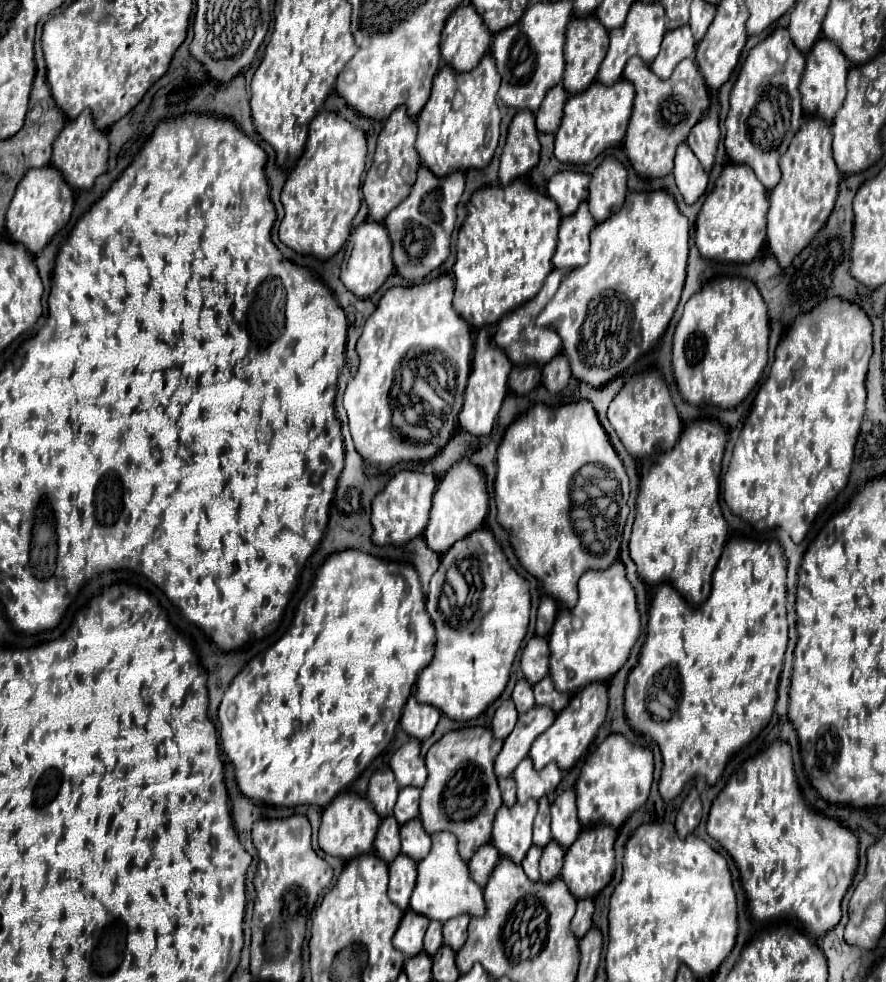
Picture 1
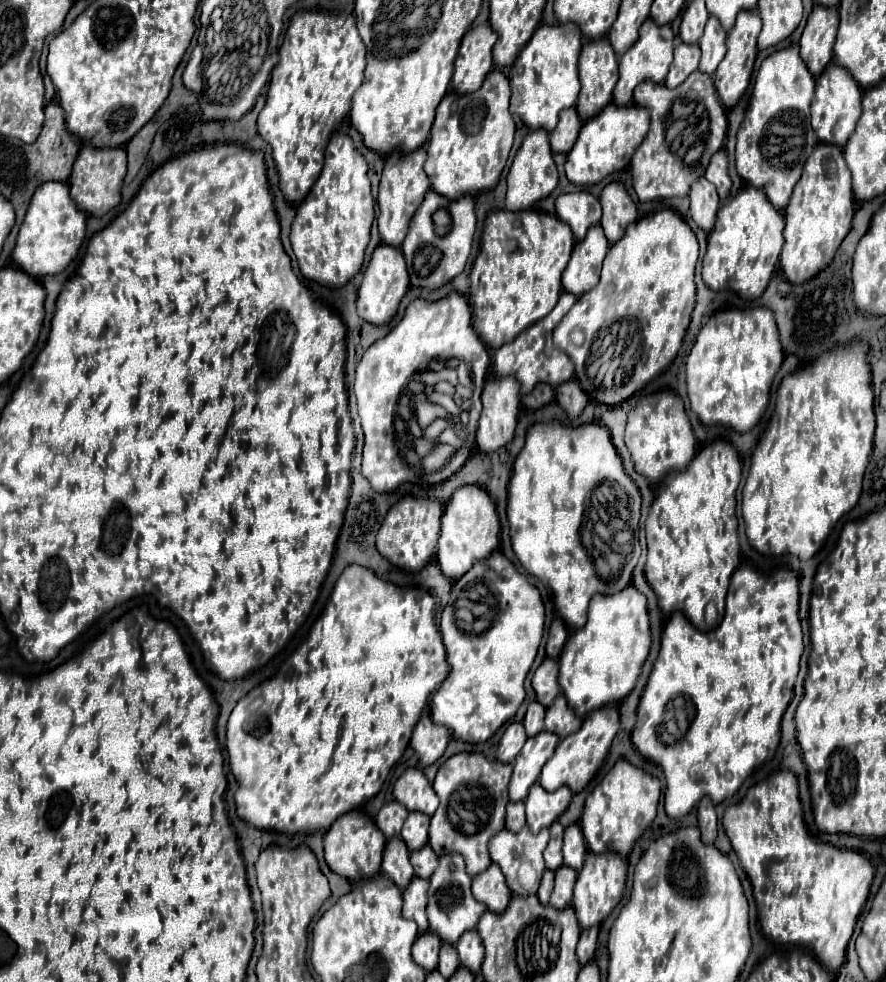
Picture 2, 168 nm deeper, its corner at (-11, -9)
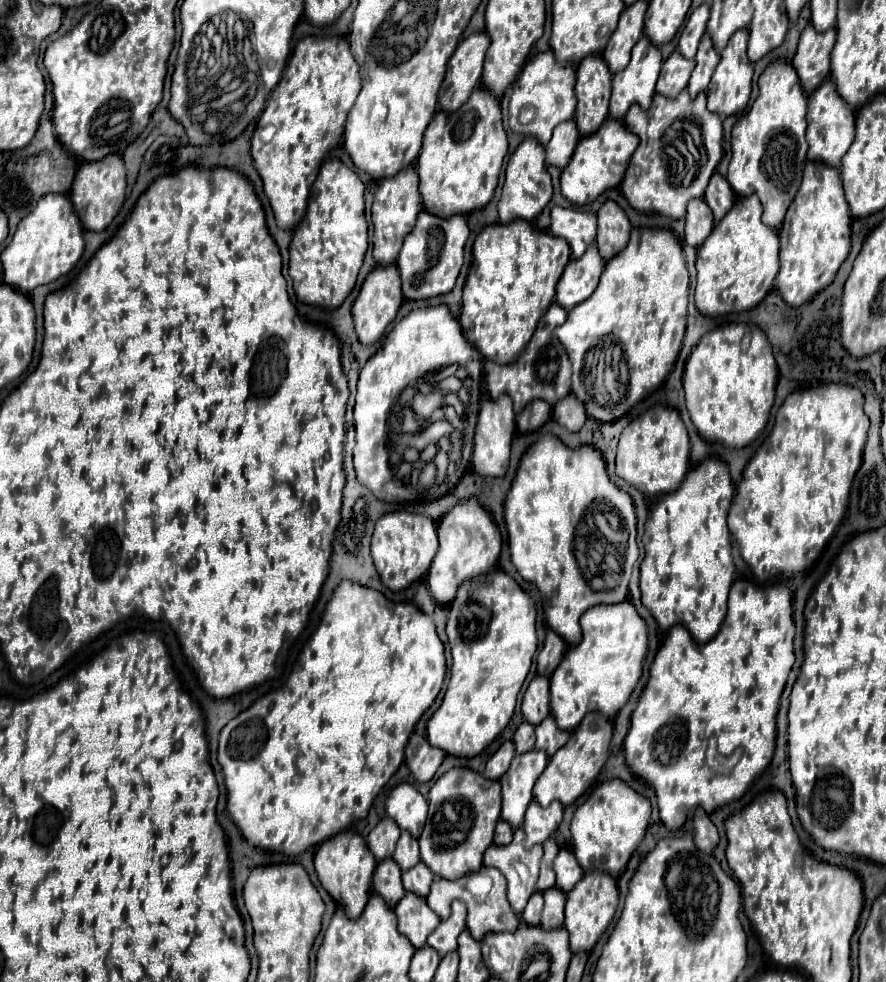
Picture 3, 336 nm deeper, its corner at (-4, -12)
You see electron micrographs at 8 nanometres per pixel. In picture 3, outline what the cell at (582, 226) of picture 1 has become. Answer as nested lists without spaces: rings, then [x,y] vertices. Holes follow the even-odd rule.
[[[595,244],[589,246],[581,258],[571,260],[567,264],[567,268],[557,284],[555,302],[561,308],[571,310],[579,302],[587,300],[595,292],[603,268],[605,268],[605,262],[601,260],[597,246]]]

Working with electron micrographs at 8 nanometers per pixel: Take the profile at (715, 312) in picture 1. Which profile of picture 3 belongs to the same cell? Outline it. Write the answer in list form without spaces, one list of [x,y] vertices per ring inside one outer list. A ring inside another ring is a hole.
[[[729,324],[705,334],[697,344],[697,348],[691,352],[683,374],[685,404],[695,428],[705,440],[721,442],[729,448],[749,446],[767,426],[771,406],[775,400],[775,384],[777,384],[777,368],[771,344],[767,336],[761,332],[761,328],[753,328],[747,324]]]

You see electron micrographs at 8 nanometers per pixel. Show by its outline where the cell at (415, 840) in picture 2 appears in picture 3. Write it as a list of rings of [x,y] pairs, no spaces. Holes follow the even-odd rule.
[[[409,832],[401,834],[401,838],[397,842],[397,848],[395,848],[395,854],[393,854],[393,860],[399,864],[399,868],[403,872],[407,868],[413,868],[417,862],[421,862],[421,858],[419,858],[419,844],[417,844],[417,840]]]

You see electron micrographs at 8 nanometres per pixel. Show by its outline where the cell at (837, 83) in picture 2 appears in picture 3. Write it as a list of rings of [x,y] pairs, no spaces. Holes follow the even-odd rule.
[[[825,80],[811,96],[809,96],[809,110],[807,110],[807,158],[809,160],[821,160],[823,164],[831,164],[833,168],[839,168],[841,158],[849,150],[853,138],[855,138],[855,112],[853,108],[837,94],[835,84],[831,80]]]

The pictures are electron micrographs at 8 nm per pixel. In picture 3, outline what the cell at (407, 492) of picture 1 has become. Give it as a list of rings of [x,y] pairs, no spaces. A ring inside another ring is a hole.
[[[389,512],[387,516],[383,516],[383,520],[379,520],[379,524],[375,524],[371,540],[371,558],[381,582],[393,592],[405,590],[413,582],[421,580],[427,574],[435,552],[437,552],[437,524],[423,514]]]

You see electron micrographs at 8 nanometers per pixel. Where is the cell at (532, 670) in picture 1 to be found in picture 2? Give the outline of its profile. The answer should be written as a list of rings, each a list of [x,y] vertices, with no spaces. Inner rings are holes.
[[[546,657],[540,667],[536,669],[534,673],[534,679],[532,679],[532,687],[536,691],[536,699],[548,707],[554,697],[558,695],[558,661],[552,659],[552,657]]]

